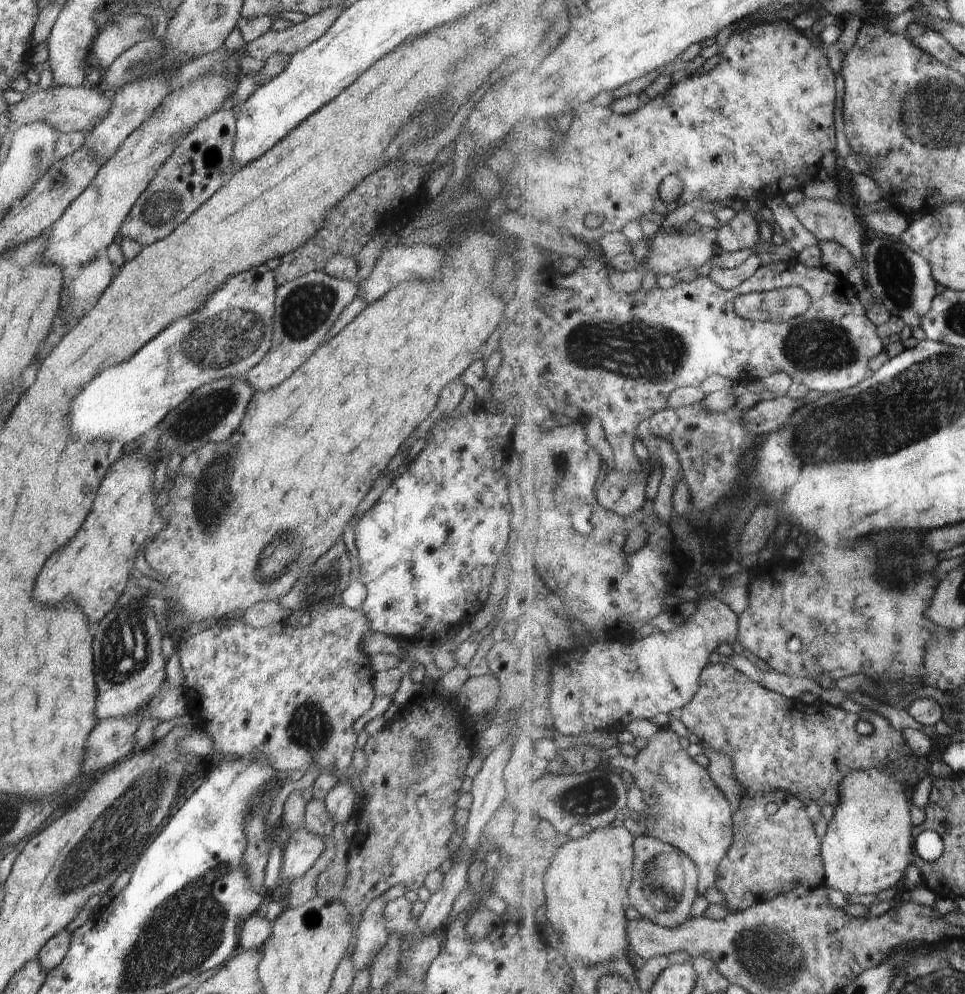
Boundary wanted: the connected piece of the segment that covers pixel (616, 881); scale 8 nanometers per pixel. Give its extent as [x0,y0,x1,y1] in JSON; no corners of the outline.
[546,826,637,964]

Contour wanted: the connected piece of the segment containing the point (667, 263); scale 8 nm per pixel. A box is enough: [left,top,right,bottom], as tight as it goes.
[640,227,718,276]

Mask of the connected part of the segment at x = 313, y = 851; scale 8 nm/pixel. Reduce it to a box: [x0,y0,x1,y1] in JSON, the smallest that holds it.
[281,828,324,880]

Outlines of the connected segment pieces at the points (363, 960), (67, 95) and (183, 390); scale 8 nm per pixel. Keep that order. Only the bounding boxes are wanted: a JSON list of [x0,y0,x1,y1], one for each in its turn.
[[353,896,388,972],[8,86,112,133],[68,264,277,442]]

